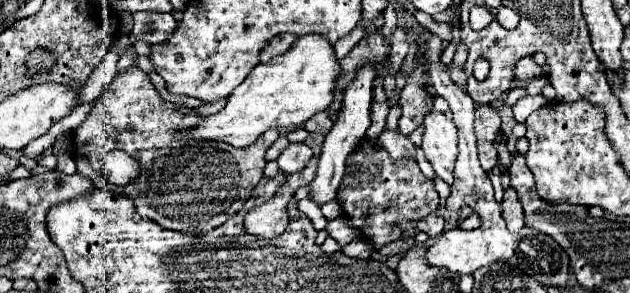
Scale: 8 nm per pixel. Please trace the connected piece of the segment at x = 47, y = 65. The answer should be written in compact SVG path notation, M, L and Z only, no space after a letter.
M35 48L33 52L29 52L27 62L25 62L25 68L33 76L33 74L43 74L43 72L53 70L55 64L57 64L57 60L55 60L55 56L49 50Z

